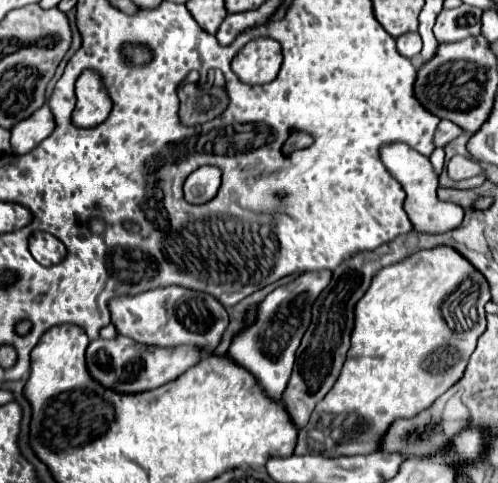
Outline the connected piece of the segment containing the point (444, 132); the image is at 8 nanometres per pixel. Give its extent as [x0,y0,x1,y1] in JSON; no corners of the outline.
[434,121,462,148]

